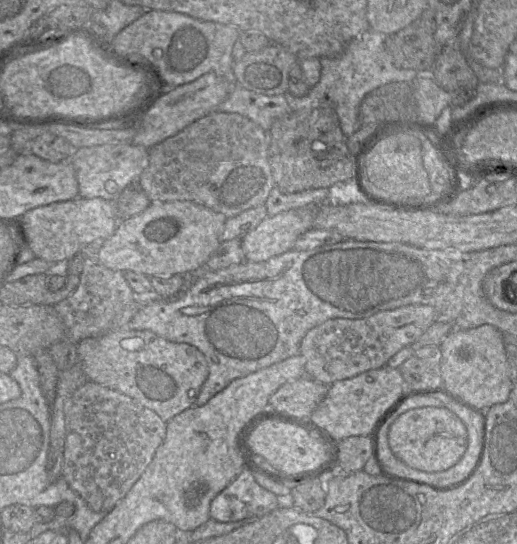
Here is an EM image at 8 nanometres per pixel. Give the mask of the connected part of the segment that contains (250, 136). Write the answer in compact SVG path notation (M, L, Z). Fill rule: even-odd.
M213 111L151 147L148 165L138 178L137 186L151 202L190 201L232 218L251 208L265 205L275 187L268 147L268 131L250 119L237 113Z

